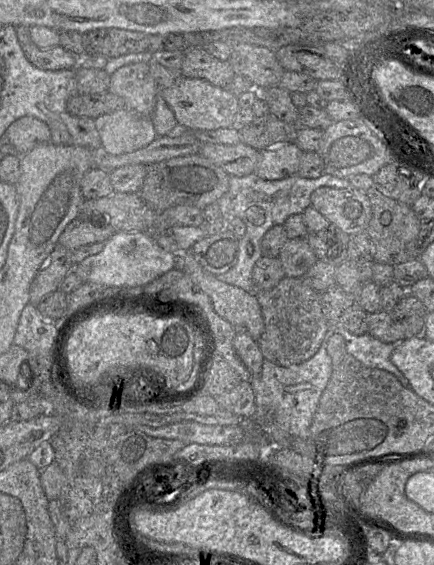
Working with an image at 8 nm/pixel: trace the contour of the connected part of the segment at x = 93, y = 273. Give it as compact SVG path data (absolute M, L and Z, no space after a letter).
M115 232L105 243L103 250L87 257L74 266L83 283L95 283L107 287L145 286L174 269L176 254L161 248L149 232Z

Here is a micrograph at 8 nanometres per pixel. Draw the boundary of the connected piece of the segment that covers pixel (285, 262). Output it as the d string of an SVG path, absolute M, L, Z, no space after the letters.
M306 238L288 239L281 249L280 259L285 277L302 278L317 262Z

